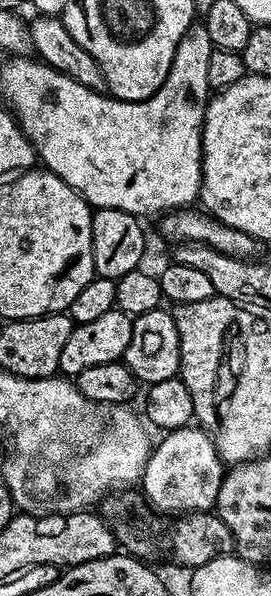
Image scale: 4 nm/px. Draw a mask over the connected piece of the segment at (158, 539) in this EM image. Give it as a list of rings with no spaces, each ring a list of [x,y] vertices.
[[[127,490],[122,494],[111,494],[102,501],[101,515],[107,521],[111,528],[111,533],[115,535],[116,541],[123,544],[128,553],[136,558],[148,558],[154,552],[171,551],[171,556],[179,564],[184,564],[188,570],[194,570],[213,562],[213,558],[221,558],[228,555],[235,547],[235,539],[229,530],[229,526],[214,511],[209,512],[188,512],[182,518],[175,518],[171,525],[168,526],[162,515],[156,514],[151,505],[147,503],[142,491]]]

